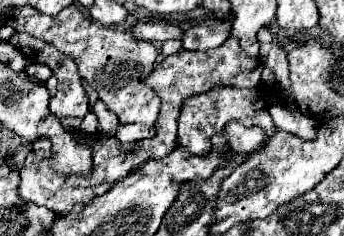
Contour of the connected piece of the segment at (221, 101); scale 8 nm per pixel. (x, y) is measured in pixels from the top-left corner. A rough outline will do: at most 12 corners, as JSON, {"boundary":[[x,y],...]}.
{"boundary":[[217,84],[193,94],[179,112],[179,146],[193,154],[229,120],[275,124],[255,88]]}

